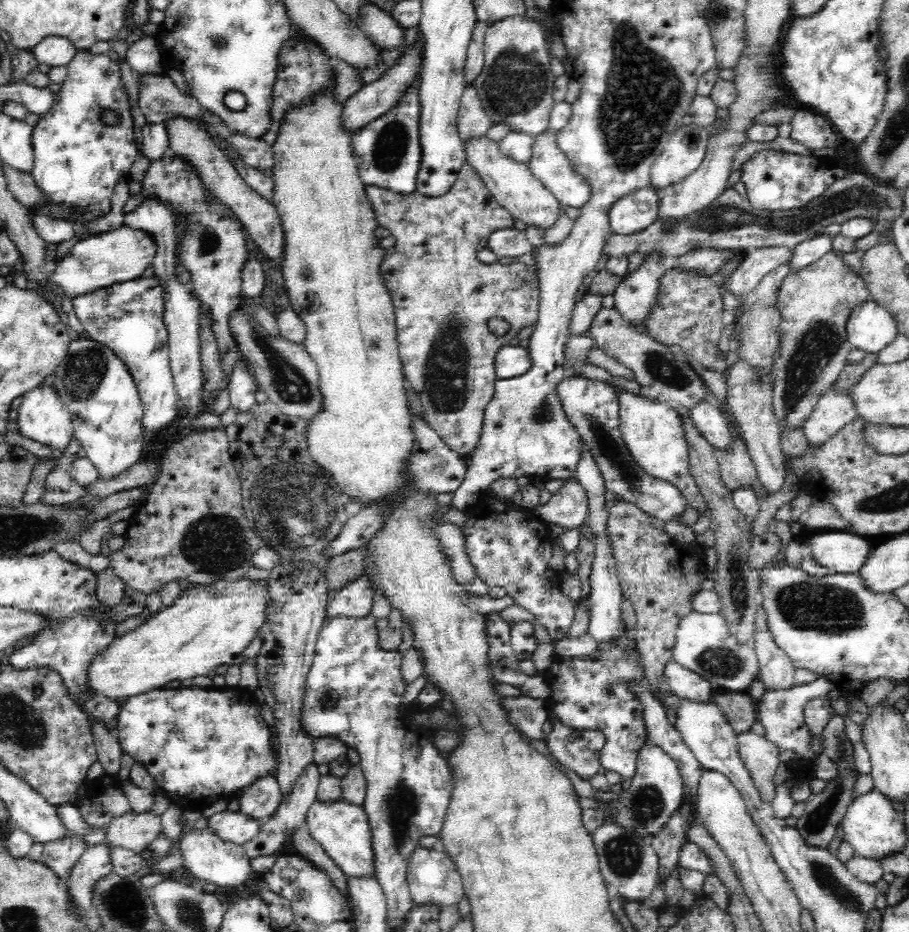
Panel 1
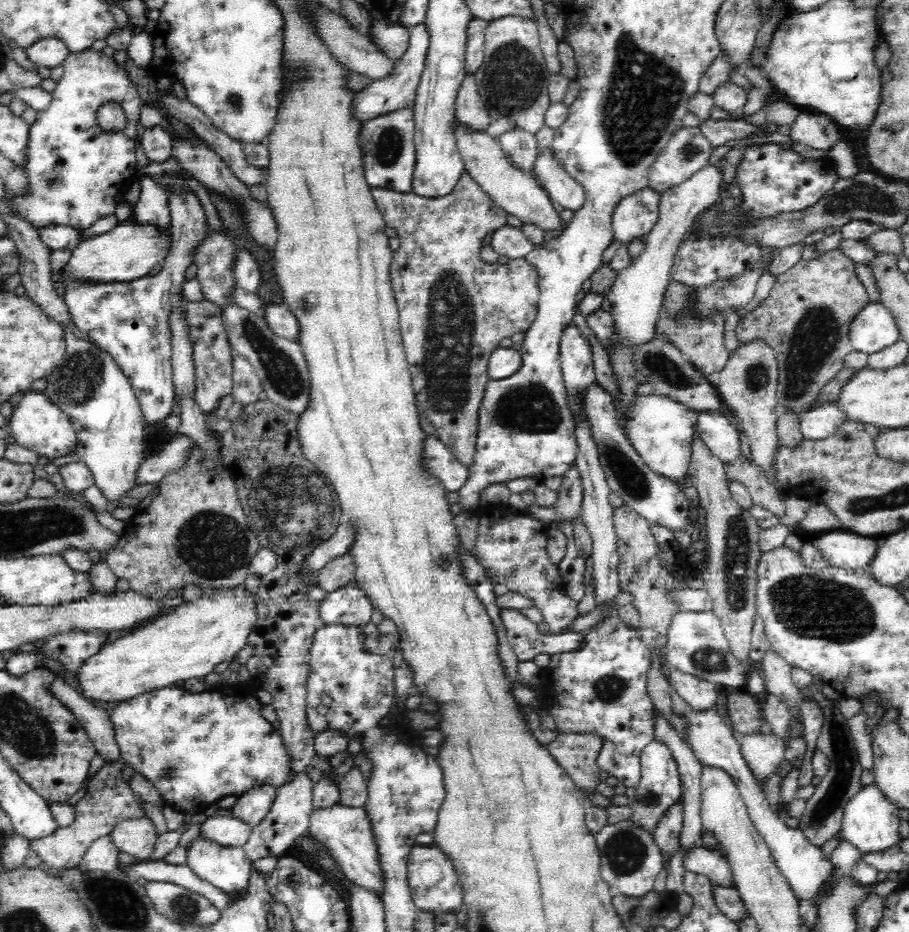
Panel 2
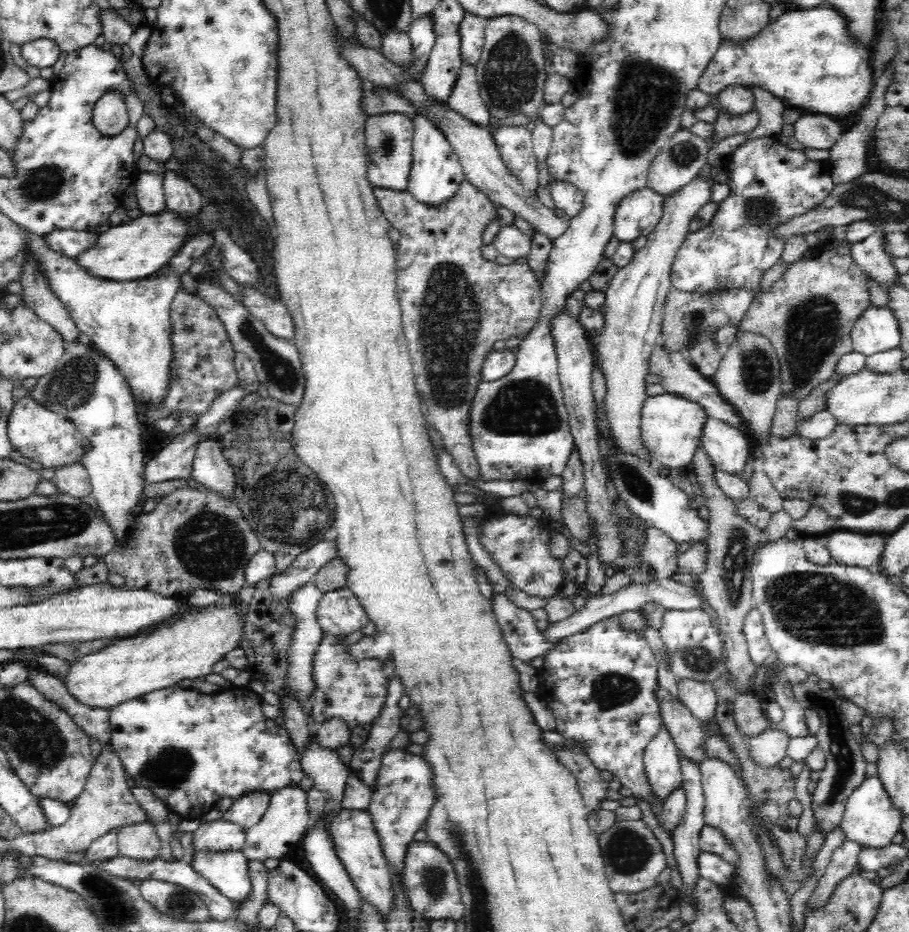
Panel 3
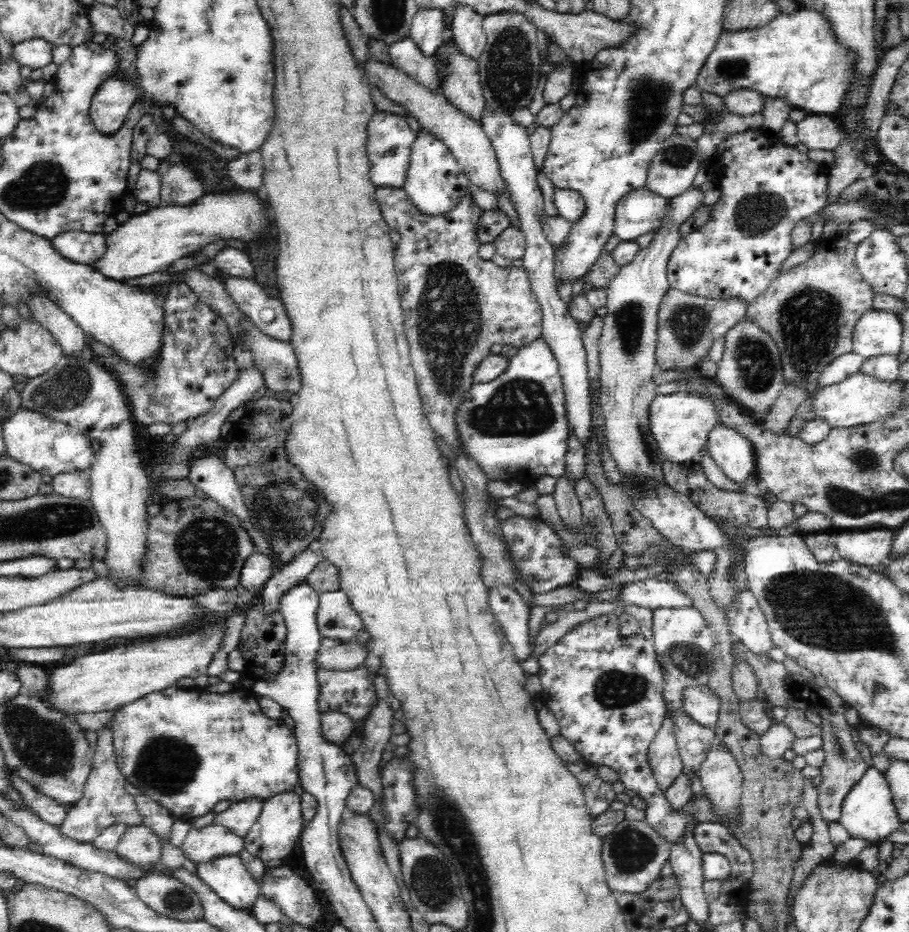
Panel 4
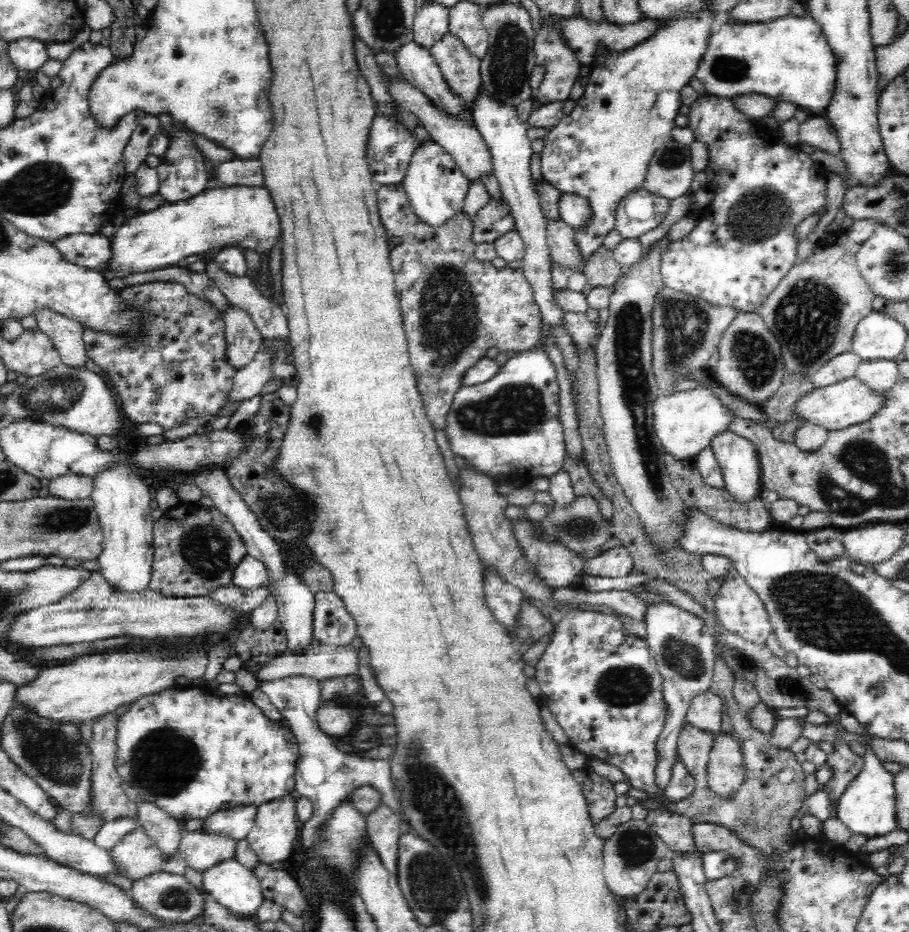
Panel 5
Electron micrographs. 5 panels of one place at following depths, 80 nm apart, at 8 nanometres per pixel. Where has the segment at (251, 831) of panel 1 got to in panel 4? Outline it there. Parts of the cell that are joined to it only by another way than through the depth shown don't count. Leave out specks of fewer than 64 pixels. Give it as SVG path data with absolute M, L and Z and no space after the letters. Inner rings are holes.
M206 826L200 830L192 828L180 846L183 855L196 863L207 863L226 855L238 855L245 846L243 838L229 832L224 826Z

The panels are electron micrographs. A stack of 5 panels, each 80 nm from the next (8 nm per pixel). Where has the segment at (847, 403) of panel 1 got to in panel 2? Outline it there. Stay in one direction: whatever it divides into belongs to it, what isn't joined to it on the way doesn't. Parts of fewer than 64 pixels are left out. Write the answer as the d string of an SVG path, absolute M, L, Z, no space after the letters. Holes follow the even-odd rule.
M827 400L801 416L801 433L804 439L822 440L834 434L844 421L840 403Z

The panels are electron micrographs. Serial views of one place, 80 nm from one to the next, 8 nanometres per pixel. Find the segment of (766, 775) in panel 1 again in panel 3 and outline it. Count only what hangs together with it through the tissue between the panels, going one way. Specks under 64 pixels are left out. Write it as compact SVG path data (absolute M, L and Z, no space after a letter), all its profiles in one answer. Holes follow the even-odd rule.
M768 728L759 736L752 737L750 743L750 755L756 759L758 765L771 768L787 756L787 748L790 736L782 730Z

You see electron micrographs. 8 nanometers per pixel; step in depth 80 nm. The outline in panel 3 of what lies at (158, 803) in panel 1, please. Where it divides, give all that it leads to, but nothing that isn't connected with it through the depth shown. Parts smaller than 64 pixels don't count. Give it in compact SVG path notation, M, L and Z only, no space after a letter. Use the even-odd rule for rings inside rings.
M148 822L122 827L117 843L120 855L137 861L154 860L160 850L157 830Z

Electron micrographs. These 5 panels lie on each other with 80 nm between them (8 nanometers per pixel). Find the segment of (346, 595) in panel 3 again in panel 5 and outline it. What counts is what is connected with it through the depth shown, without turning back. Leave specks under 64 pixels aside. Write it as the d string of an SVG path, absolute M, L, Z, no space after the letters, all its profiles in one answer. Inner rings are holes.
M314 591L312 640L320 645L348 646L356 637L356 623L334 591Z

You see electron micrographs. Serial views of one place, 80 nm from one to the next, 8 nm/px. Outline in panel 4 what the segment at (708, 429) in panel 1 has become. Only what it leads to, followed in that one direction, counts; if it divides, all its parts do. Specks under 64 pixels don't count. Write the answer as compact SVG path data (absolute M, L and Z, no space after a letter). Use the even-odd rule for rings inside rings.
M722 424L716 425L708 433L707 451L712 455L715 463L724 471L726 477L733 484L738 484L741 487L741 492L744 492L745 481L749 477L756 476L756 462L753 444L744 438L740 433L728 428Z

